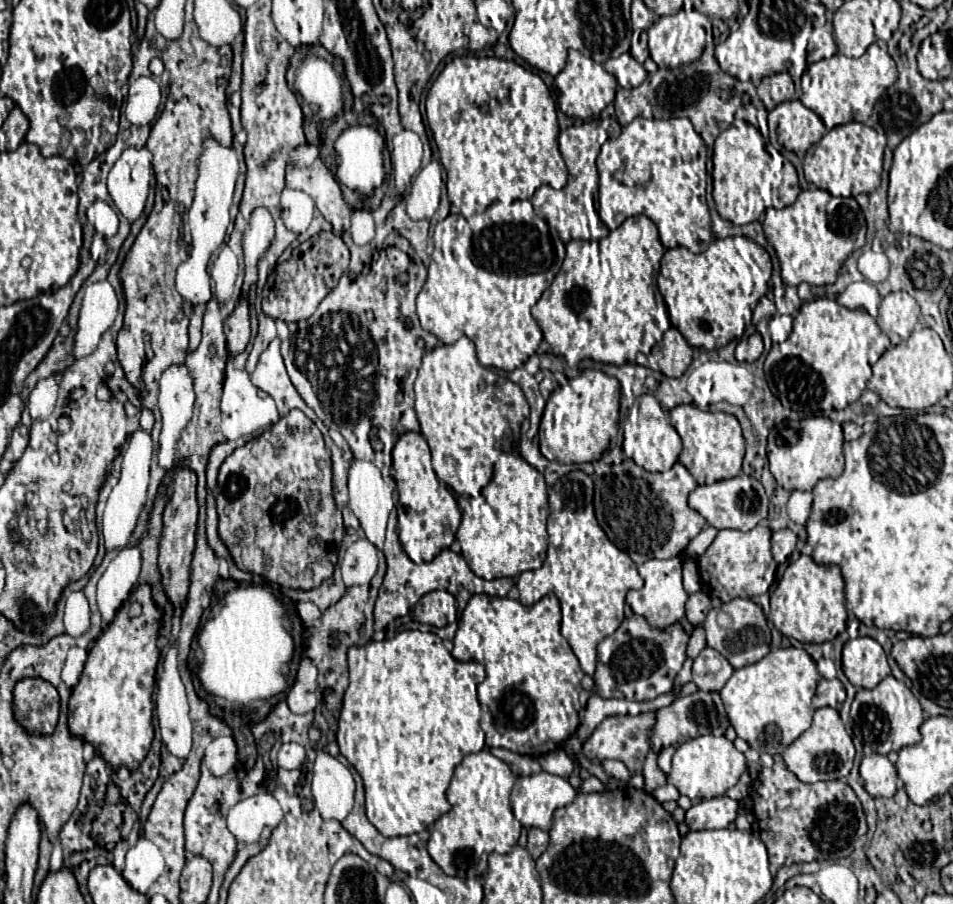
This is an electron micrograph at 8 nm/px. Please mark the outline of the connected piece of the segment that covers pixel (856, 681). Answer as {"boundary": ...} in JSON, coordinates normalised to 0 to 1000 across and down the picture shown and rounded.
{"boundary":[[[914,705],[893,707],[885,713],[885,744],[899,762],[916,762],[922,758],[922,753],[927,753],[935,744],[932,725],[927,720],[927,716]]]}

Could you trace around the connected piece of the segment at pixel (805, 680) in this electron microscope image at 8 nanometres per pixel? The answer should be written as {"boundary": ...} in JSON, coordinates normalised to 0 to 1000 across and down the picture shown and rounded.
{"boundary":[[[813,718],[803,729],[771,740],[767,751],[754,764],[765,798],[773,813],[786,822],[786,826],[799,833],[822,833],[853,795],[851,773],[861,747],[857,744],[855,731],[843,718]]]}

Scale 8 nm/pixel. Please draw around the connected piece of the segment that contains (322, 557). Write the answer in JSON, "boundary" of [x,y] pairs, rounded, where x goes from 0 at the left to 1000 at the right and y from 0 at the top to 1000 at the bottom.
{"boundary":[[[307,452],[274,483],[247,497],[230,519],[226,552],[230,596],[253,632],[270,634],[303,652],[328,652],[349,636],[362,585],[360,579],[352,574],[354,561],[347,541],[347,503],[341,499],[337,477],[318,455]]]}

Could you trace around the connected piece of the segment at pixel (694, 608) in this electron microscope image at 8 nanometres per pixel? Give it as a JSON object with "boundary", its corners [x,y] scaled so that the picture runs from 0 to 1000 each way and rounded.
{"boundary":[[[738,654],[723,658],[723,663],[721,663],[721,667],[719,667],[721,685],[723,685],[727,691],[733,691],[733,689],[740,685],[740,680],[742,680],[744,674],[746,674],[746,665],[744,665],[744,658],[740,658]]]}

